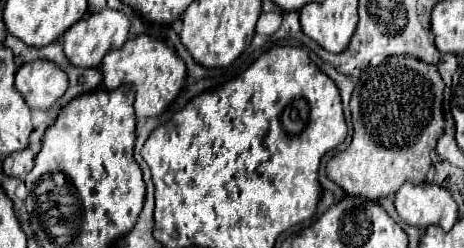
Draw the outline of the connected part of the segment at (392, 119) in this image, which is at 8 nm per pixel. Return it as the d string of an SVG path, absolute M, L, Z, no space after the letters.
M388 57L376 67L366 67L354 87L350 111L354 135L352 143L346 151L334 155L328 161L328 177L336 185L340 185L348 195L366 197L378 201L382 197L394 195L406 181L418 185L426 181L426 173L430 167L430 153L436 147L438 137L444 131L444 113L442 113L442 97L444 97L444 81L434 65L428 65L414 57Z

